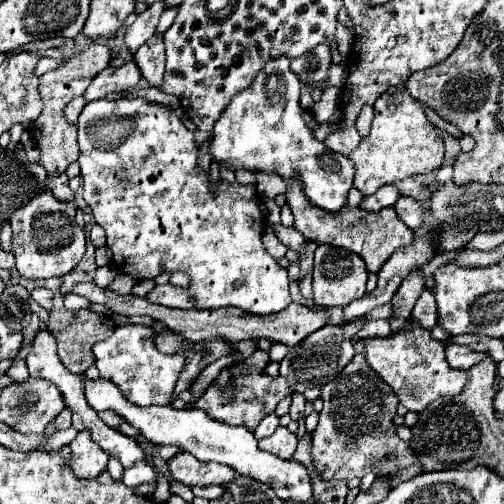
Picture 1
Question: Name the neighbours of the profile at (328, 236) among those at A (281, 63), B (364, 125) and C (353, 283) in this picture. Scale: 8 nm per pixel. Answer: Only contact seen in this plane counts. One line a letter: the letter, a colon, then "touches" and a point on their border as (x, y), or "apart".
A: touches (308, 198)
B: apart
C: touches (348, 250)

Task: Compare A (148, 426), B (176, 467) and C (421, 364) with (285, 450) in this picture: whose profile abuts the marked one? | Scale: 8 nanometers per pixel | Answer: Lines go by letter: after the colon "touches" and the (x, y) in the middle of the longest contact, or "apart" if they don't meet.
A: touches (271, 452)
B: apart
C: apart

